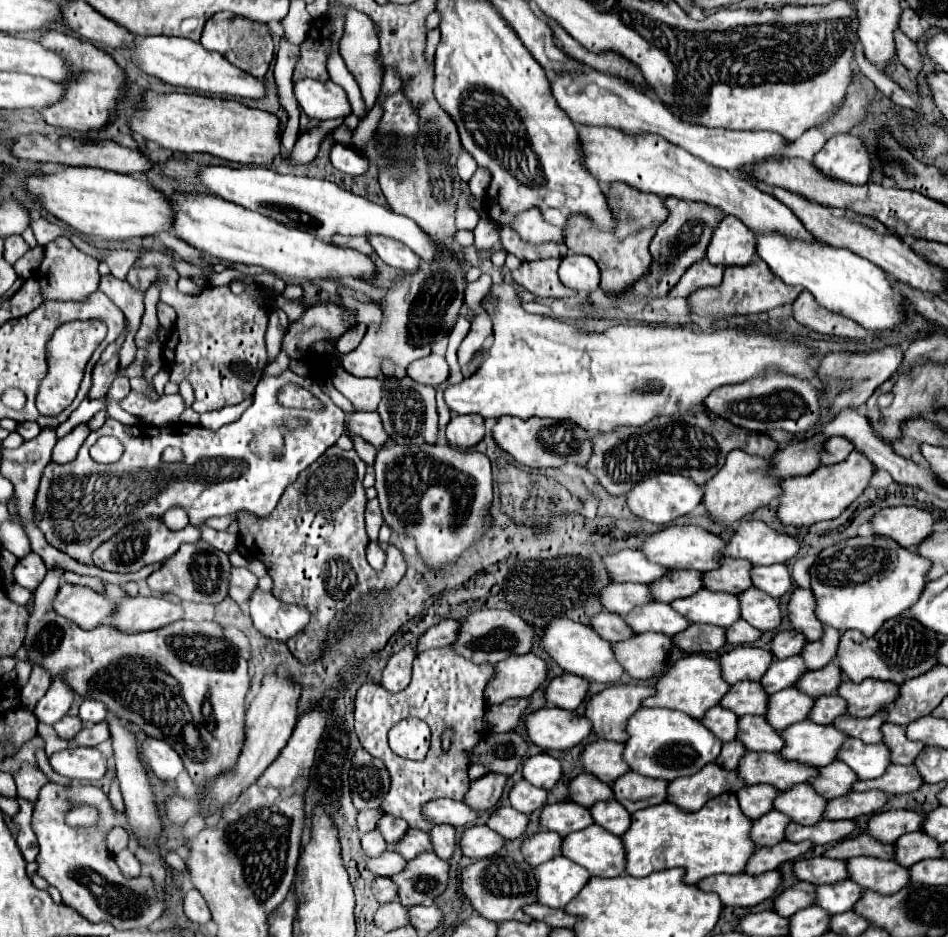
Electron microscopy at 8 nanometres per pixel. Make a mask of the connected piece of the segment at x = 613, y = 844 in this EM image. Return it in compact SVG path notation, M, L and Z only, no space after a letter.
M599 825L575 831L563 839L563 855L591 871L595 877L627 875L627 851L623 839Z

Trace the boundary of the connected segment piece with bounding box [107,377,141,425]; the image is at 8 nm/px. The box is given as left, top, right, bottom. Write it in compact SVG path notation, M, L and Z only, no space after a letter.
M117 377L111 385L111 389L107 391L107 413L109 417L121 421L121 423L129 423L129 425L137 425L141 423L137 417L129 415L127 411L121 409L121 399L129 393L129 379L125 377Z

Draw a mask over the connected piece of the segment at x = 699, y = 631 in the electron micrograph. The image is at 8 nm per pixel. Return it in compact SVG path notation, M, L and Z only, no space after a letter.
M693 623L683 633L675 635L673 641L685 653L713 653L727 643L727 637L723 627Z

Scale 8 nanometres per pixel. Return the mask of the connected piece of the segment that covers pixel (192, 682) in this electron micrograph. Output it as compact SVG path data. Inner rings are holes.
M49 571L43 583L35 591L35 609L31 611L31 617L27 621L27 633L23 645L27 647L27 661L31 665L41 665L51 673L51 679L63 677L63 681L73 689L77 697L83 699L95 699L101 701L107 711L115 713L125 723L139 725L149 737L165 739L183 759L183 765L197 787L203 787L207 781L211 781L215 775L227 771L233 767L233 763L239 757L239 751L243 747L243 725L245 725L245 711L243 711L243 699L249 691L249 667L247 659L239 653L239 649L225 637L223 641L223 627L215 621L175 621L171 625L165 625L155 631L147 633L121 633L113 629L111 625L99 625L97 629L85 631L71 623L65 617L59 617L51 609L51 601L61 585L61 571ZM213 679L241 679L239 689L239 703L241 703L241 717L237 713L227 713L227 721L223 723L225 729L235 727L235 737L217 737L211 731L207 731L207 725L201 715L201 705L205 697L211 701L211 683Z

